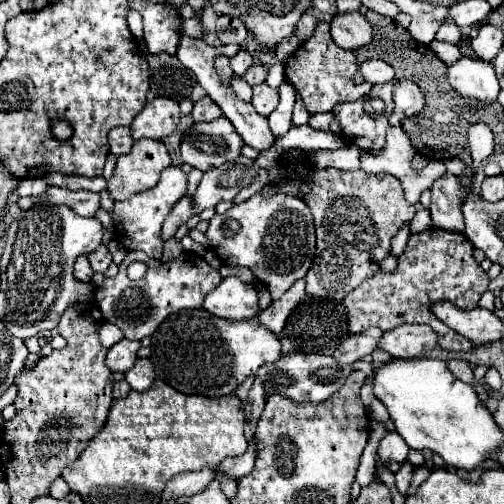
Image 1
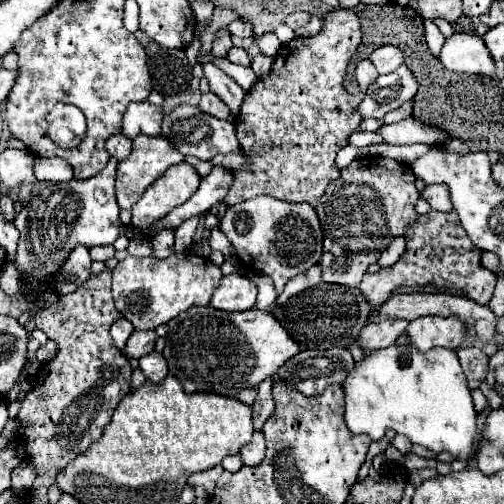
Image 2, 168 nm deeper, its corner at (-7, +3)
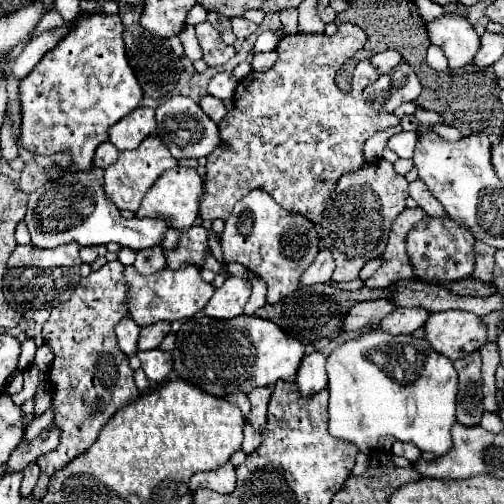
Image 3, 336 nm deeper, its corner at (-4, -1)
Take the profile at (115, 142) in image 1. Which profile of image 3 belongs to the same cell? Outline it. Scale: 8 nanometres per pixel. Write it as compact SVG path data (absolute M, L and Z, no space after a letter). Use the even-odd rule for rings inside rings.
M102 143L98 149L96 149L96 155L94 155L94 165L96 167L108 167L108 165L112 165L112 163L116 163L116 159L118 159L118 149L116 147L112 147L112 143Z

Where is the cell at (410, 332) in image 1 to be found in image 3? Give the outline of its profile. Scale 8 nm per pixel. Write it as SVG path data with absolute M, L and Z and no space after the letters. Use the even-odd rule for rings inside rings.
M468 311L432 313L424 323L430 347L452 361L480 349L486 343L486 327L482 319Z

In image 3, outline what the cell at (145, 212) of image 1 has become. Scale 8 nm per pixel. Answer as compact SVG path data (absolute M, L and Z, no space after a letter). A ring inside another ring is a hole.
M174 167L160 175L160 179L150 187L146 197L142 199L140 209L136 211L138 219L144 217L168 217L174 221L174 229L188 229L192 227L194 219L198 217L198 197L202 193L202 179L196 169L188 167Z

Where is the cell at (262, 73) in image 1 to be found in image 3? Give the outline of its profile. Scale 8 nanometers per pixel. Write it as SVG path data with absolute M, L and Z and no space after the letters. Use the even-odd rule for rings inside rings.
M276 51L270 53L258 53L252 59L252 71L268 71L276 61Z

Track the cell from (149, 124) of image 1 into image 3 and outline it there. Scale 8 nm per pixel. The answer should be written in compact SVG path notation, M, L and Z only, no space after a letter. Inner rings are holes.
M138 107L124 119L120 119L112 129L110 129L110 143L114 143L120 151L126 149L136 149L146 137L150 137L156 129L156 119L154 119L154 109L150 107Z

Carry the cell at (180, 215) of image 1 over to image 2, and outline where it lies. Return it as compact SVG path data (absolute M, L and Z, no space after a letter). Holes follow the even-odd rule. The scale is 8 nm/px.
M161 231L159 237L153 241L153 257L155 259L165 259L173 253L173 231Z

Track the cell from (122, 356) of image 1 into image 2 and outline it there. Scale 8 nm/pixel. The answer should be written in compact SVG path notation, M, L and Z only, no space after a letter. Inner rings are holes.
M135 331L125 347L125 355L141 359L143 355L151 353L155 349L155 341L157 341L157 333L155 331Z

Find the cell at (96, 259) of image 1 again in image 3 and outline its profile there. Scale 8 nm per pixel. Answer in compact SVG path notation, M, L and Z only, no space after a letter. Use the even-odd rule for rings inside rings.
M96 245L96 247L82 247L80 249L80 257L84 263L92 263L96 257L106 255L106 247L104 245Z

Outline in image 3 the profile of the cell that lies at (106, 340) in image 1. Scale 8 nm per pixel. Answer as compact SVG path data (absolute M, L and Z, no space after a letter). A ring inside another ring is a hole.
M124 317L124 319L116 325L116 339L118 339L120 349L122 349L126 355L136 353L138 333L140 333L140 327L138 327L130 317Z

